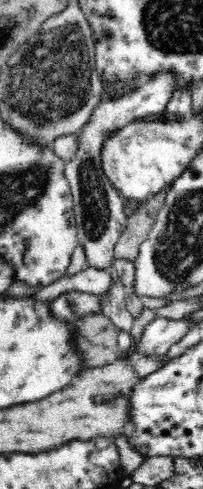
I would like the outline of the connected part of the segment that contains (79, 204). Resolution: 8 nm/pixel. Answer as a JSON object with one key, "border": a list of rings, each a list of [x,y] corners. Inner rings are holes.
{"border":[[[156,74],[150,80],[141,82],[134,90],[126,92],[124,95],[118,96],[116,99],[105,99],[92,109],[89,119],[84,123],[84,126],[76,133],[78,136],[78,150],[74,152],[74,156],[65,162],[65,177],[69,182],[71,188],[71,194],[73,197],[74,213],[77,223],[77,234],[80,243],[86,247],[86,255],[88,264],[96,270],[106,270],[112,268],[112,253],[114,243],[118,242],[121,234],[126,228],[127,215],[124,213],[124,206],[122,204],[122,198],[118,191],[112,186],[108,175],[104,173],[104,167],[102,166],[102,148],[104,148],[104,142],[112,136],[112,134],[118,134],[124,126],[131,125],[134,120],[144,119],[151,114],[163,114],[165,106],[169,104],[170,97],[175,93],[173,88],[173,74]]]}

